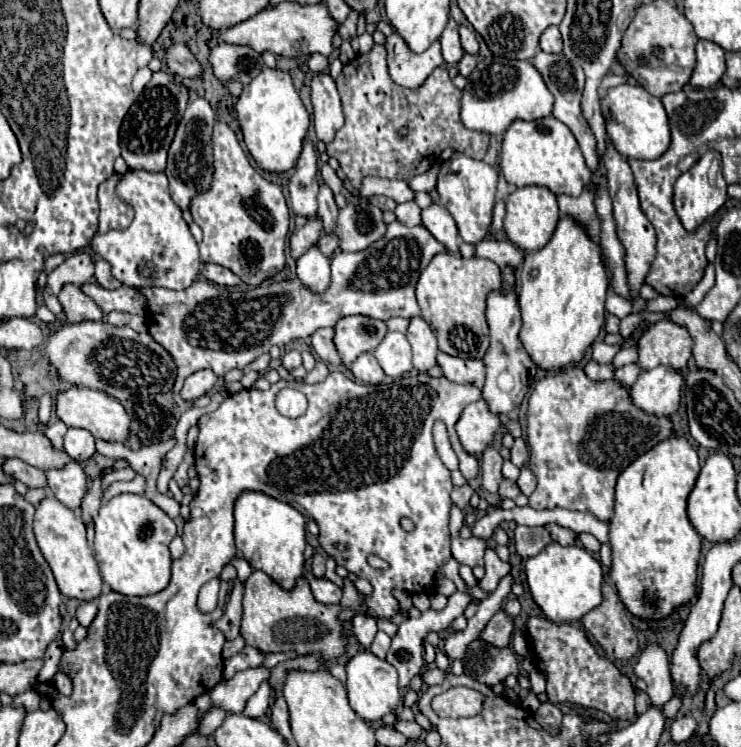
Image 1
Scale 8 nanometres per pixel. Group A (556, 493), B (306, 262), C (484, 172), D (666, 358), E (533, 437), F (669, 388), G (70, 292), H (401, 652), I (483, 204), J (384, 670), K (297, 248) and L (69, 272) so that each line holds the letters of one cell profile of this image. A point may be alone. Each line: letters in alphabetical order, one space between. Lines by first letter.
A E
B
C I
D
F
G
H
J
K
L

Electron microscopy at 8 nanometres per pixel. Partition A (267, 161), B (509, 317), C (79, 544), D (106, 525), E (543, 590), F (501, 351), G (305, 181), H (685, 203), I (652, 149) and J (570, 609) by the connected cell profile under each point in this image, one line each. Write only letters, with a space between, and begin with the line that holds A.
A
B F
C
D
E J
G
H
I

